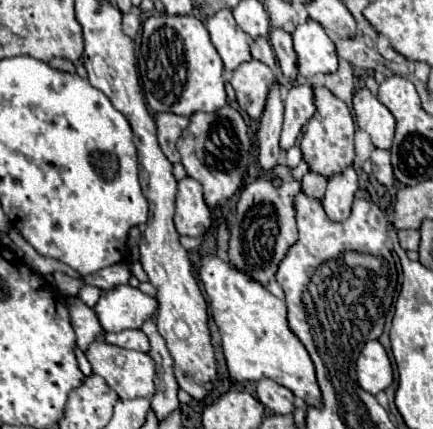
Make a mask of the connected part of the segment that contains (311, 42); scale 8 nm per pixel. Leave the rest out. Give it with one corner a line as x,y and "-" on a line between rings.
316,21
298,25
292,33
294,51
298,55
298,75
308,79
316,73
334,73
338,55
332,39

